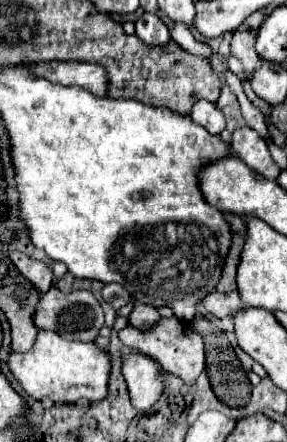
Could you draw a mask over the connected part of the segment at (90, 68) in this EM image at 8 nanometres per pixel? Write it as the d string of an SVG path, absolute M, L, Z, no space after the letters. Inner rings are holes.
M40 62L32 64L36 76L44 76L58 84L76 84L96 96L108 96L108 74L100 64L92 62Z

